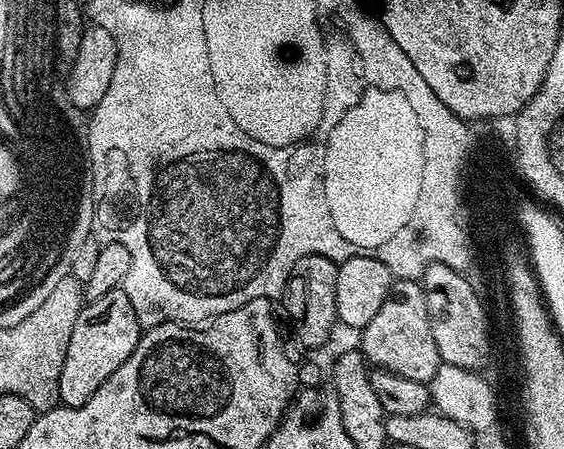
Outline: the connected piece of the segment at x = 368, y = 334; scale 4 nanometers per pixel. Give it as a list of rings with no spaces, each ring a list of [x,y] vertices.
[[[395,279],[392,282],[385,305],[377,309],[369,325],[361,328],[361,335],[364,359],[384,371],[430,384],[441,364],[437,341],[433,341],[433,329],[429,325],[429,309],[425,305],[423,285],[414,279]]]

